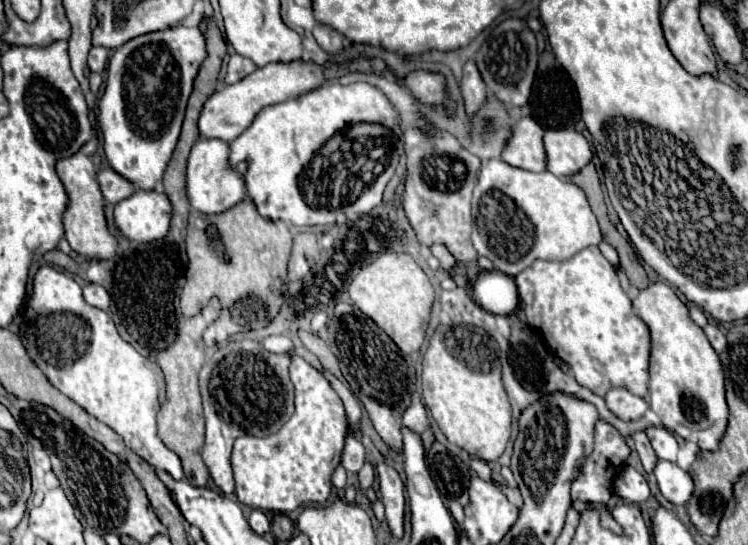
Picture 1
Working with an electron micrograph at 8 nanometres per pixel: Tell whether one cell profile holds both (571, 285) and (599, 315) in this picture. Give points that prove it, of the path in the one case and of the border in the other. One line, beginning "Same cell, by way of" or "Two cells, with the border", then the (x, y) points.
Same cell, by way of (585, 298)

